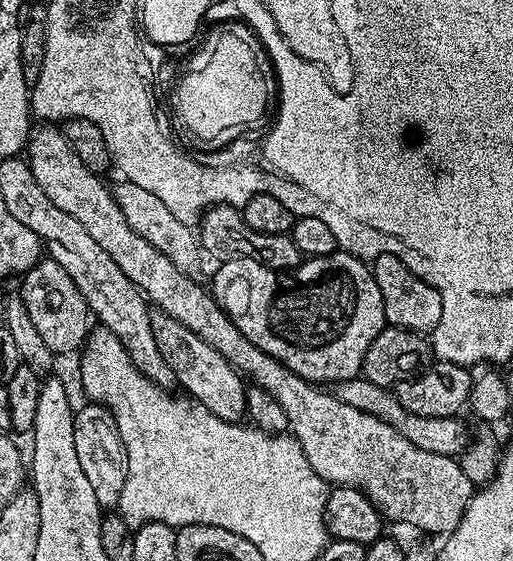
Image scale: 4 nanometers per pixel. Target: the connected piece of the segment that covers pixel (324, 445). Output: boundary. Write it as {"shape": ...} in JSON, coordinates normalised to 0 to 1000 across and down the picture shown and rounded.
{"shape":[[[84,219],[62,228],[49,260],[49,285],[64,305],[64,319],[72,319],[80,340],[88,340],[88,348],[96,348],[96,355],[103,355],[103,362],[119,369],[119,376],[142,383],[142,390],[150,390],[150,398],[158,398],[158,405],[173,412],[173,421],[201,446],[212,447],[212,462],[220,462],[220,469],[236,476],[240,488],[277,519],[281,529],[308,551],[308,556],[322,558],[361,583],[368,583],[368,590],[376,590],[384,604],[400,604],[407,619],[431,626],[435,638],[462,660],[470,674],[485,676],[487,684],[524,697],[524,704],[532,704],[532,711],[548,718],[548,727],[556,731],[565,777],[573,779],[575,788],[587,797],[595,818],[602,818],[602,832],[610,832],[610,840],[618,840],[618,847],[626,847],[626,854],[637,859],[639,866],[688,868],[712,879],[756,930],[780,929],[786,936],[827,943],[832,948],[827,952],[832,954],[875,952],[899,932],[906,904],[918,895],[922,866],[914,847],[899,840],[889,816],[844,811],[844,804],[821,804],[821,797],[797,790],[797,783],[789,783],[789,775],[782,775],[782,768],[774,768],[758,754],[712,733],[696,733],[696,725],[680,725],[680,718],[665,718],[651,699],[632,697],[587,676],[569,658],[556,656],[540,640],[509,626],[509,619],[485,611],[485,604],[478,604],[478,597],[462,590],[442,556],[419,537],[417,524],[402,506],[386,508],[374,488],[349,481],[324,455],[314,455],[314,447],[306,447],[306,440],[298,440],[298,433],[283,433],[283,426],[275,426],[275,419],[267,419],[251,405],[251,398],[244,398],[244,383],[236,383],[236,373],[228,369],[212,330],[209,337],[207,326],[201,324],[203,317],[191,308],[177,308],[166,298],[166,291],[150,283],[150,269],[135,262],[135,248],[127,248],[121,228],[99,219]]]}

